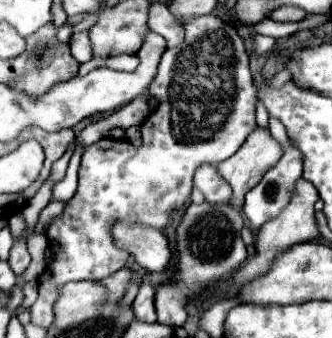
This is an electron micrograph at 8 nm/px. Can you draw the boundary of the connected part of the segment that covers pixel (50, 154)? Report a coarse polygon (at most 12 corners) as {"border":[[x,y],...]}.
{"border":[[37,127],[21,133],[17,143],[35,139],[45,151],[41,177],[67,151],[75,139],[72,129],[47,133]]}

